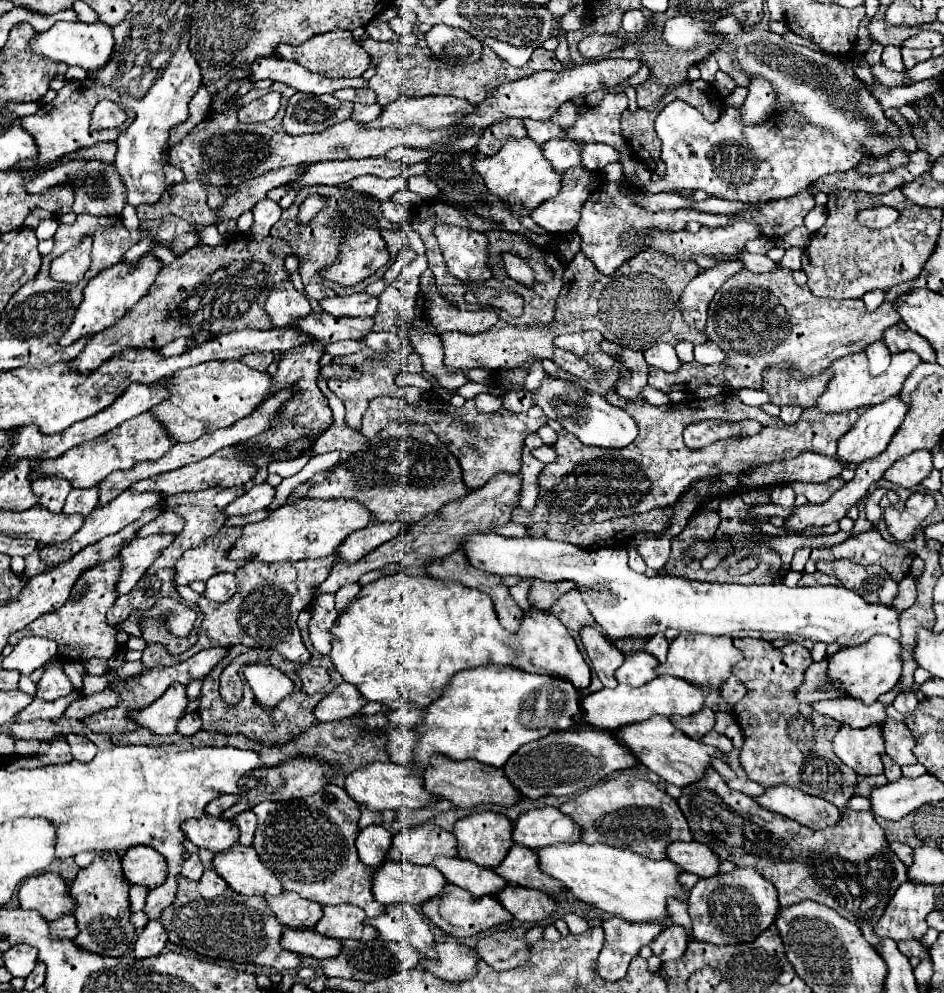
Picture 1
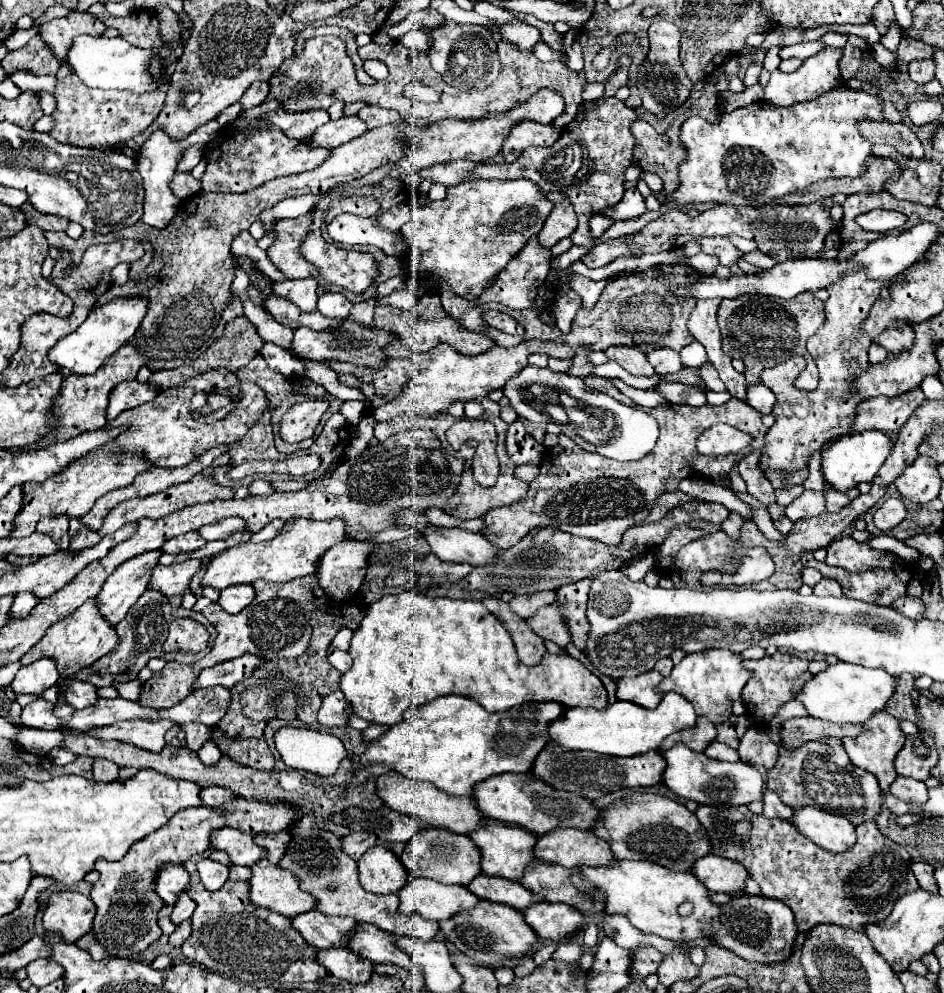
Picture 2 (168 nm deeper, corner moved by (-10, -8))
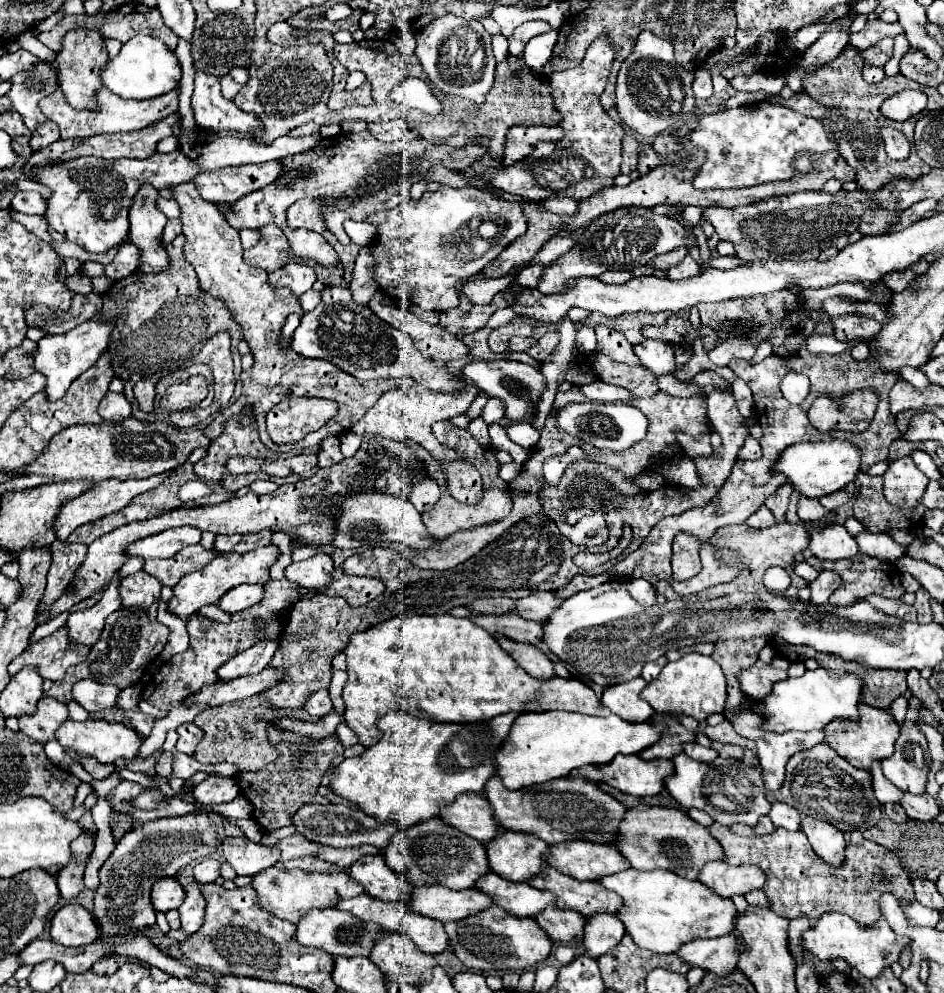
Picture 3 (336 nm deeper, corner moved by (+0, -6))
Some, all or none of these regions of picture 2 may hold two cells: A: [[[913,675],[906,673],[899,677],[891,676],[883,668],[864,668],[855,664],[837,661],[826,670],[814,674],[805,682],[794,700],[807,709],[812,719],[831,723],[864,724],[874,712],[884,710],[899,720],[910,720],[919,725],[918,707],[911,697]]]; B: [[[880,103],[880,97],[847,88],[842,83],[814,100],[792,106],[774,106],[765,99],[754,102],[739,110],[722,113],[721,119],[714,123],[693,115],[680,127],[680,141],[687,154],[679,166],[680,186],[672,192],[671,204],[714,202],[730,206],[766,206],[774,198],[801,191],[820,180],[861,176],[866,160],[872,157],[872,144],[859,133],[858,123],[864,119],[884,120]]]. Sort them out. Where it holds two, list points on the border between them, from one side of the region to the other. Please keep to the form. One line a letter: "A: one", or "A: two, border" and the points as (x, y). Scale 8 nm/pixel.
A: two, border (896, 677), (895, 690), (886, 701), (884, 708)
B: one

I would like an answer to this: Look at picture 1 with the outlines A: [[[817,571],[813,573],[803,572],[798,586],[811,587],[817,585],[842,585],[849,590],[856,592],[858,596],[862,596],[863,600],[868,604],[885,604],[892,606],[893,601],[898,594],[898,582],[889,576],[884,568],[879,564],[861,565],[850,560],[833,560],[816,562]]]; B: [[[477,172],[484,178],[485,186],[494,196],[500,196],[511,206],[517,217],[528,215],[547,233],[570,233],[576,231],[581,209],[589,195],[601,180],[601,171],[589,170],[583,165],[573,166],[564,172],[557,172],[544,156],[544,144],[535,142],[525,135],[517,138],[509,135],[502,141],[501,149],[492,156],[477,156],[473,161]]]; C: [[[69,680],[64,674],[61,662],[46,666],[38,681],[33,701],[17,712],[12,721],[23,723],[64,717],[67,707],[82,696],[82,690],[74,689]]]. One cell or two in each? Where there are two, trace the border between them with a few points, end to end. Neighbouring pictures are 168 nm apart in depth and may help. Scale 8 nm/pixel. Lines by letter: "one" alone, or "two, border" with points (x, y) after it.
A: two, border (817, 571), (834, 575), (841, 584)
B: two, border (564, 172), (560, 182), (560, 189), (556, 194), (541, 201), (527, 214)
C: two, border (74, 689), (68, 694), (50, 701), (33, 697)

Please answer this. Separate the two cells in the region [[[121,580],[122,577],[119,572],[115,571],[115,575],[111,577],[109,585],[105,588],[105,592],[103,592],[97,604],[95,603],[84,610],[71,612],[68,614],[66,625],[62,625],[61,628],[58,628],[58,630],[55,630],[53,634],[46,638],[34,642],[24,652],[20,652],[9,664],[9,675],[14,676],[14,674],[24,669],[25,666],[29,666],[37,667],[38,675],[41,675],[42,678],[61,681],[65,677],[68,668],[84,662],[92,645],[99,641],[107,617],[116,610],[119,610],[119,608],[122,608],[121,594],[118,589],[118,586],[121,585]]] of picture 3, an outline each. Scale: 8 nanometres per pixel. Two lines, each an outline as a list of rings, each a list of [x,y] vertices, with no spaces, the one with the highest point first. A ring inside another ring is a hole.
[[[115,571],[115,575],[111,577],[109,585],[97,604],[68,614],[66,626],[69,629],[70,641],[75,642],[76,645],[86,646],[92,646],[99,641],[107,617],[122,608],[121,594],[118,589],[121,580],[119,572]]]
[[[66,625],[42,640],[34,642],[10,662],[9,675],[14,676],[25,666],[37,667],[42,678],[57,681],[65,677],[68,668],[84,662],[92,646],[70,641]]]

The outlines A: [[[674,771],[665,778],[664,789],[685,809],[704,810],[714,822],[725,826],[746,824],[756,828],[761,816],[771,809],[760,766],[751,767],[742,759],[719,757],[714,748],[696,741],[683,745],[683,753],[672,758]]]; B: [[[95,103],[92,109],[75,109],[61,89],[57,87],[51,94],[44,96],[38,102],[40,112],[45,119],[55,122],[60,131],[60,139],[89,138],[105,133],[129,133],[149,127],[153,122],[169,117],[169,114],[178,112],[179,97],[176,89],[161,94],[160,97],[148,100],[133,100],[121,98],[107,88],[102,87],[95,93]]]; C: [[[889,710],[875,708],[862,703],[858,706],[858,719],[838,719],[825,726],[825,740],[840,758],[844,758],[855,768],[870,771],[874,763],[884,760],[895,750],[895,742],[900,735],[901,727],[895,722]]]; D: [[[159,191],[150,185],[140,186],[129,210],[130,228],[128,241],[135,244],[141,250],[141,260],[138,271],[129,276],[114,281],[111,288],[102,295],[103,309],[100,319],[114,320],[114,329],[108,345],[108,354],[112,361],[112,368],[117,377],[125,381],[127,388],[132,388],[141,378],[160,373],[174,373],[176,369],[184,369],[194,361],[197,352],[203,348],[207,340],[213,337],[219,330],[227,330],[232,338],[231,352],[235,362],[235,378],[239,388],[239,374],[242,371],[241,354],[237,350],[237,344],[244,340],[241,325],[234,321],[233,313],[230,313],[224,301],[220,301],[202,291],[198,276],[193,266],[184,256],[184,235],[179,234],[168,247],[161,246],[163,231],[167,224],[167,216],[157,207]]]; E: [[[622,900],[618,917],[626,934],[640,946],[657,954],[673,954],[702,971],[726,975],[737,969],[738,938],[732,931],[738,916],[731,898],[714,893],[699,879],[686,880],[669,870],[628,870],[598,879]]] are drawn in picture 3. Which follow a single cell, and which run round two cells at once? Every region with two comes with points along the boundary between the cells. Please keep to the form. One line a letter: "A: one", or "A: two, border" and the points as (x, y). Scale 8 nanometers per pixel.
A: two, border (683, 753), (701, 762), (713, 761), (718, 757)
B: one
C: one
D: two, border (166, 249), (168, 258), (166, 268), (159, 272), (138, 271)
E: two, border (731, 933), (724, 933), (716, 937), (696, 937), (687, 941), (676, 952)

